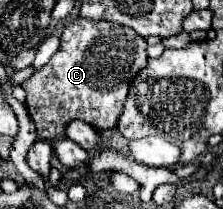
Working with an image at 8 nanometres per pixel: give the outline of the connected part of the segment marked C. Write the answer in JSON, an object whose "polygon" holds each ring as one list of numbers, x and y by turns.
{"polygon":[[76,19,64,27,60,43,60,49,52,55,52,59,22,83,22,89,26,91,26,107,36,123,36,135,44,141,60,139,62,127,66,127,70,119,82,119,98,129,114,129,118,125,118,115,128,95,132,77,146,67,146,41,136,31,130,31,130,27,114,25,112,31,112,23]]}

